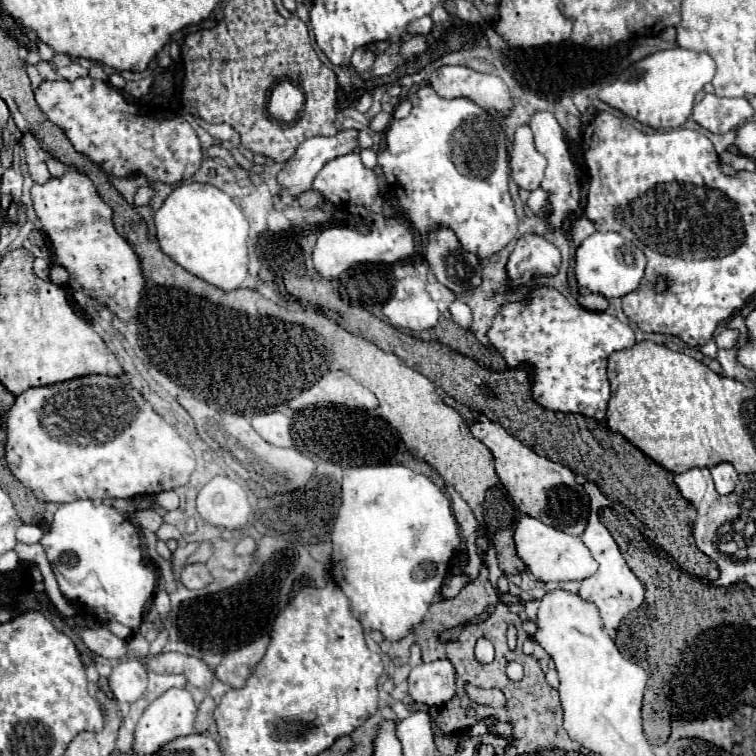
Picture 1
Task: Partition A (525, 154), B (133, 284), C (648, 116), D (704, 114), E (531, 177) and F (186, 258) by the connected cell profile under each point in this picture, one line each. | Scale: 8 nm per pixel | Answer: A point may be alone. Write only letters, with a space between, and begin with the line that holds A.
A E
B
C
D
F

